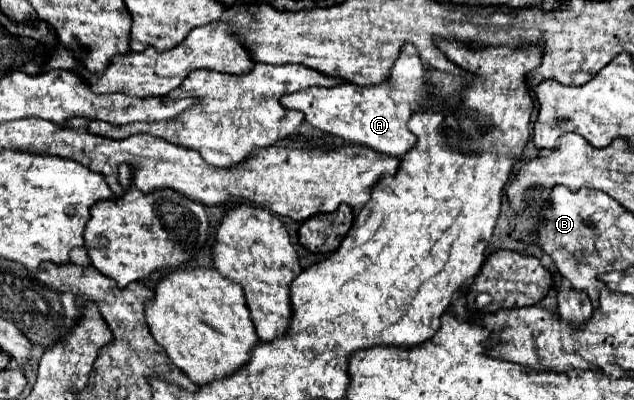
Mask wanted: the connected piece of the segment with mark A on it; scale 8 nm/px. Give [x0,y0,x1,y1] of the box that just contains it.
[281,43,431,157]

